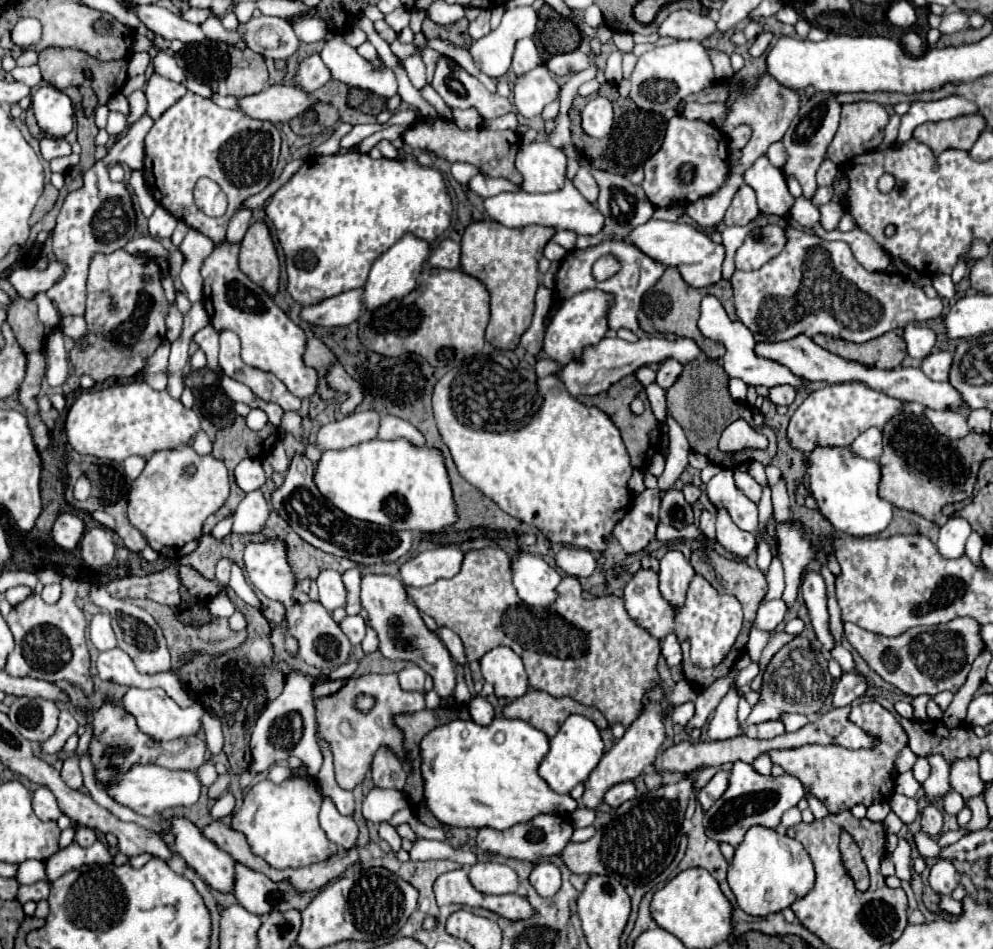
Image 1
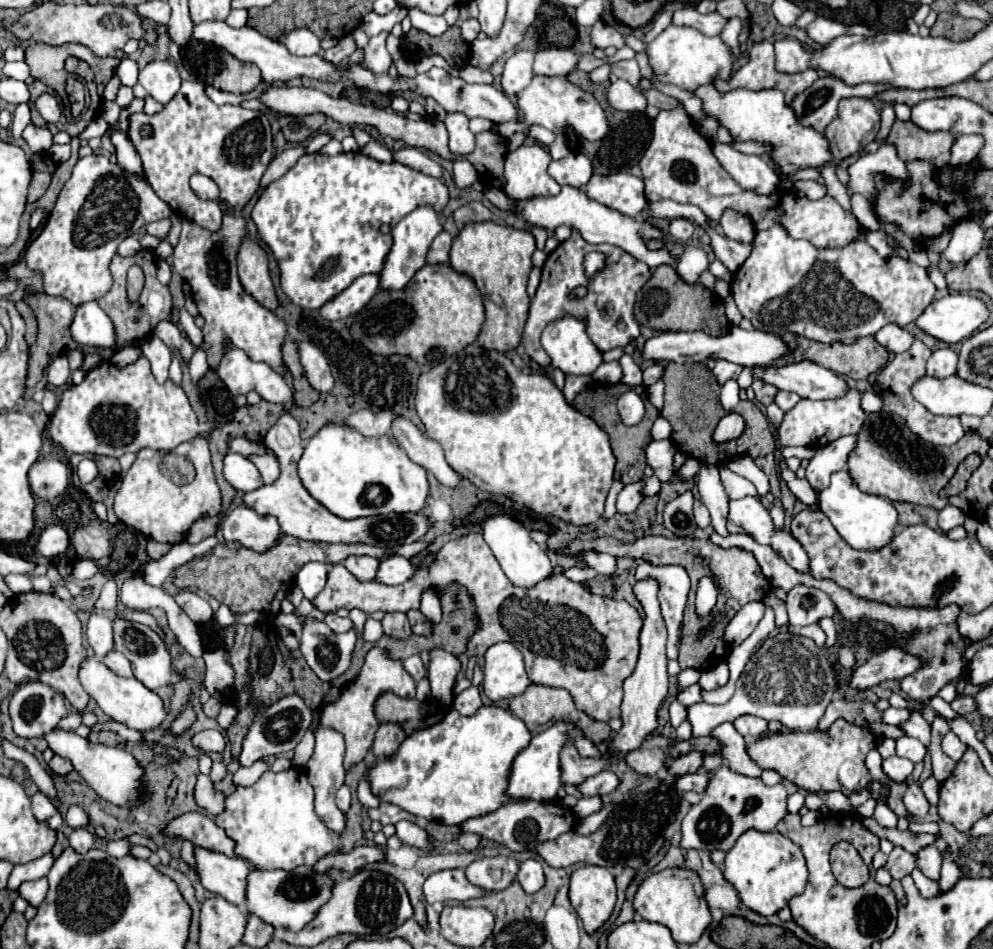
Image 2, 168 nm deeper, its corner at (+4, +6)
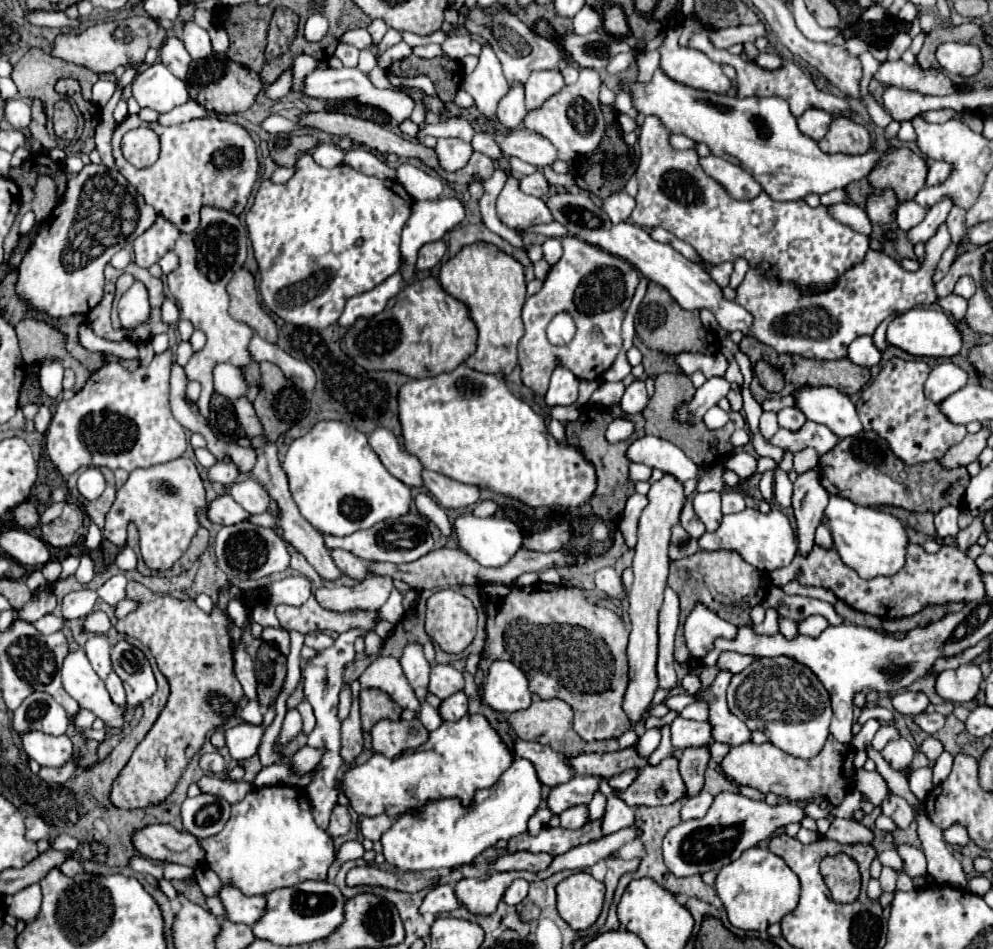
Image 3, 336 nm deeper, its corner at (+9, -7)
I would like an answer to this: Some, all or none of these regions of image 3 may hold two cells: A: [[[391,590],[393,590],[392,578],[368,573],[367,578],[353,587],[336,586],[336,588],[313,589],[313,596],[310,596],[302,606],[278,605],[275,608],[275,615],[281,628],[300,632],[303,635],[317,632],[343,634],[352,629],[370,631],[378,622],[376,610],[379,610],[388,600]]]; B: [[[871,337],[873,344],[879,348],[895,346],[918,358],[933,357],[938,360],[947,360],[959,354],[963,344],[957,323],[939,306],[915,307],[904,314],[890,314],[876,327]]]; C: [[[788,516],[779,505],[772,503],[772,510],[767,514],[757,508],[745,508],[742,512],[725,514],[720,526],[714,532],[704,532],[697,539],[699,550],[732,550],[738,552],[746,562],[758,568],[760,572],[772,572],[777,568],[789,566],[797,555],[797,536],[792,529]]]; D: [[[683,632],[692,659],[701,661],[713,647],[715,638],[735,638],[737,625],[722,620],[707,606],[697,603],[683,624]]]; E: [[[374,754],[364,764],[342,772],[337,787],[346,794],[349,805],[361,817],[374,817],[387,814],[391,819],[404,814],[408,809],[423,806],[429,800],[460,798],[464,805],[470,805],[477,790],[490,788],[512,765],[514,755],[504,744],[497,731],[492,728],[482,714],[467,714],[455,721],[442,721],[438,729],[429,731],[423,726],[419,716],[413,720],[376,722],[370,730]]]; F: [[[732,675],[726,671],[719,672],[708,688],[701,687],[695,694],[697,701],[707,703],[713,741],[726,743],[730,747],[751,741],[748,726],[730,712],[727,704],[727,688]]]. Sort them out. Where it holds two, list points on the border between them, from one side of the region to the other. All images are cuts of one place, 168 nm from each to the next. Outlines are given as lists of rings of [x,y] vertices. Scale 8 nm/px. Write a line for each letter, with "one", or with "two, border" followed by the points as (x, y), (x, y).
A: two, border (313, 594), (315, 599), (325, 609), (339, 612), (354, 610), (375, 611)
B: two, border (897, 314), (887, 324), (885, 330), (887, 345)
C: one
D: one
E: two, border (429, 731), (426, 741), (418, 747), (406, 748), (393, 757), (374, 753)
F: one

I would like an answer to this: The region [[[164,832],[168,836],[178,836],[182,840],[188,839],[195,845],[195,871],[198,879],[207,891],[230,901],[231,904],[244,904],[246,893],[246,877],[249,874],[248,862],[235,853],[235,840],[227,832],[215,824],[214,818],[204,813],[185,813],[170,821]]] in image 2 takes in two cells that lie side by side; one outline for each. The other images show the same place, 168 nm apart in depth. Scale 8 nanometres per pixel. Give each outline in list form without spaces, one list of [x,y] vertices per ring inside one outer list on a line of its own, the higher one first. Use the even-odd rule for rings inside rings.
[[[185,813],[170,821],[164,832],[168,836],[178,836],[182,840],[188,839],[195,846],[204,847],[227,855],[237,857],[235,840],[227,832],[215,824],[214,818],[204,813]]]
[[[194,846],[195,871],[207,891],[230,901],[231,904],[244,904],[246,877],[249,874],[248,862],[239,856],[227,857],[223,853]]]

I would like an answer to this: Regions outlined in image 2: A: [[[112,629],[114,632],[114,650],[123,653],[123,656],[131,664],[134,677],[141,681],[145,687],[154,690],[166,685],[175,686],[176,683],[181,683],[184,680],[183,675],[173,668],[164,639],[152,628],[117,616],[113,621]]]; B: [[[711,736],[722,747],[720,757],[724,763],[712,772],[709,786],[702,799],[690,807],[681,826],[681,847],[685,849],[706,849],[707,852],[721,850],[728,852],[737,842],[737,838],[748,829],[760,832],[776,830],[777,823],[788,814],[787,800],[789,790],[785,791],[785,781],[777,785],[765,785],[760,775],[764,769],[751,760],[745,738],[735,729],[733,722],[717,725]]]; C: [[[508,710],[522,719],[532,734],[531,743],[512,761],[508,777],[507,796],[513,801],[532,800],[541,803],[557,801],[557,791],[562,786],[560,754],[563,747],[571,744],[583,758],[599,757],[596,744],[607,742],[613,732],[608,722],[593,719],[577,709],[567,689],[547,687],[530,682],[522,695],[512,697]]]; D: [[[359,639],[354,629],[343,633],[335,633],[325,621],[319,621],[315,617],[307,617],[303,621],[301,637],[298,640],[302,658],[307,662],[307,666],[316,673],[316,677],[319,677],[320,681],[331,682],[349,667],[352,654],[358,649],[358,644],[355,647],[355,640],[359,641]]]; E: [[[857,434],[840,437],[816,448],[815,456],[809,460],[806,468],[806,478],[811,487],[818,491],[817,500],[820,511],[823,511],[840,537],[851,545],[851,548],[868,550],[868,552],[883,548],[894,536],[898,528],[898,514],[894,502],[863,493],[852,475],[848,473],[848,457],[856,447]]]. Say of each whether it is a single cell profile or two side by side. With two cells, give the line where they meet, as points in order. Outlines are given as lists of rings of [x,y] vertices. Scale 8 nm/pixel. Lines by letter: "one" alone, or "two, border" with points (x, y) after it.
A: one
B: two, border (724, 762), (737, 772), (759, 778)
C: two, border (532, 736), (545, 730), (557, 720), (564, 719), (573, 722), (588, 738), (596, 743)
D: one
E: two, border (846, 469), (839, 469), (833, 472), (829, 477), (828, 484), (818, 492)

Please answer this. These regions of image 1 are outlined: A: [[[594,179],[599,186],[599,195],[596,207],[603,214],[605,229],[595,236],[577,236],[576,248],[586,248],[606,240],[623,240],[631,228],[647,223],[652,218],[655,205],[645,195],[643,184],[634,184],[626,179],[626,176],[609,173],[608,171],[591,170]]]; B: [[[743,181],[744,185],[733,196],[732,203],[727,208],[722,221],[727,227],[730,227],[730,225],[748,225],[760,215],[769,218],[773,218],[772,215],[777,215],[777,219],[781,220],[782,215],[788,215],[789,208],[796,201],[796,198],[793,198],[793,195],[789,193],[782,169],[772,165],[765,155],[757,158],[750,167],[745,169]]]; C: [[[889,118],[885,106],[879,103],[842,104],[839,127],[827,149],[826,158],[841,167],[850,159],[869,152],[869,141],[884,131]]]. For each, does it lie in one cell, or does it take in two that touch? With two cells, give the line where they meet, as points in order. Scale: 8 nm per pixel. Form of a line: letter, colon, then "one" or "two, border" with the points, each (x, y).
A: one
B: two, border (744, 185), (746, 184), (754, 192), (756, 204), (761, 214)
C: one

